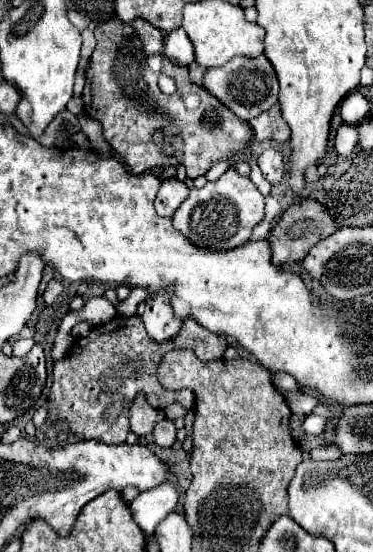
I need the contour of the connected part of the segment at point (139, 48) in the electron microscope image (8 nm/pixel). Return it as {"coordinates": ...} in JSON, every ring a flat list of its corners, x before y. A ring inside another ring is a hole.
{"coordinates":[[113,17,95,27,95,39,97,39,97,47,91,55,91,63,85,73,87,77,83,89,85,113,103,125,105,141,123,157,123,161,129,165,129,169,135,175,141,175,149,169,157,169,157,167,161,169,167,165,177,167,179,163,183,163,187,169,187,177,195,179,199,175,205,175,215,161,239,155,253,139,253,131,247,121,231,113,207,89,195,85,189,79,189,71,185,67,171,63,163,55,163,33,157,27,153,27,149,21,137,19,133,23,121,23,121,19],[157,129,161,129,167,139,181,137,183,141,181,157,173,155,173,147,169,143,157,145,157,141,153,139,153,133]]}

